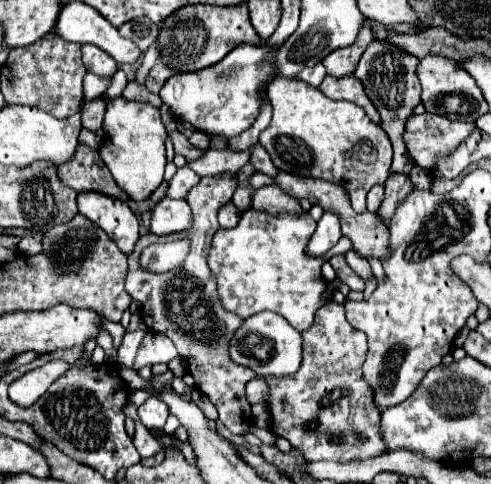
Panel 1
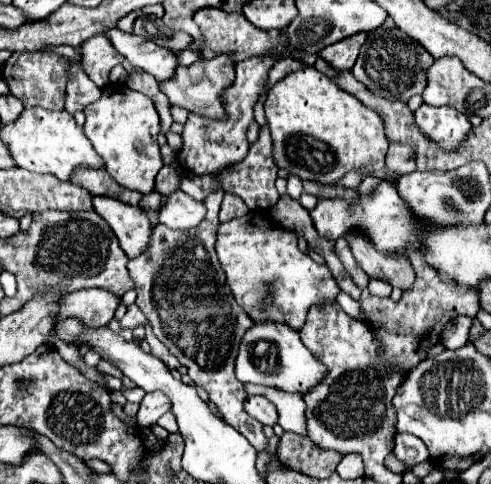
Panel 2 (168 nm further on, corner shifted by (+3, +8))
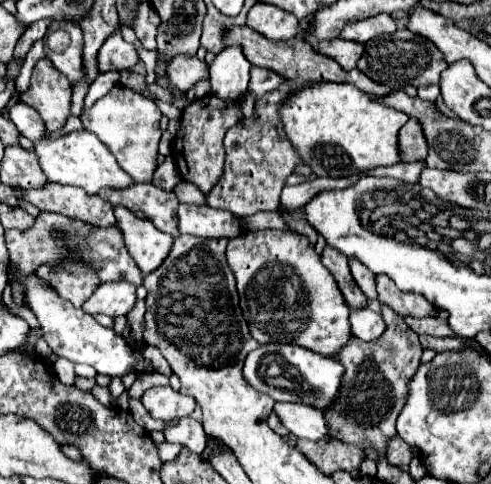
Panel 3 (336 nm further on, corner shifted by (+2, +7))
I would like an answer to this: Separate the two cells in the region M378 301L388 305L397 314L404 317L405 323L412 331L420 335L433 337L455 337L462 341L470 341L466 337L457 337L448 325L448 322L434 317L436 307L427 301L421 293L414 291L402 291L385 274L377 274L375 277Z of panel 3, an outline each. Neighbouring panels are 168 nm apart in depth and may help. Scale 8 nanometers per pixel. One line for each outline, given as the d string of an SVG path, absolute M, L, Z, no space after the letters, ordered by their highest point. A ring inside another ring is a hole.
M377 274L375 277L378 301L388 305L402 317L407 315L414 318L434 316L436 307L427 301L421 293L414 291L402 291L385 274Z
M407 315L404 317L405 323L411 327L412 331L420 335L431 335L433 337L455 337L455 339L461 339L462 341L470 341L466 337L457 337L448 325L448 322L434 316L414 318Z

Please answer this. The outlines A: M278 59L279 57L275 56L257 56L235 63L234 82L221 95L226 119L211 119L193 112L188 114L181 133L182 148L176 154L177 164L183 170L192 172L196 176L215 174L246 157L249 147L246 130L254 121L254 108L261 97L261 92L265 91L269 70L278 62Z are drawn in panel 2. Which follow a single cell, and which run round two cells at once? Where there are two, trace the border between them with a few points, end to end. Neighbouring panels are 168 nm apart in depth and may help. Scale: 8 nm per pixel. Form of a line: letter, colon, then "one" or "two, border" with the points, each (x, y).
A: one

